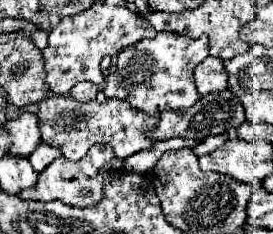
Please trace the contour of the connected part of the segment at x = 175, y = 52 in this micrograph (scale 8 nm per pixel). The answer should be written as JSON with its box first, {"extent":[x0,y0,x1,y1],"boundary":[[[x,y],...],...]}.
{"extent":[106,32,208,114],"boundary":[[[158,32],[154,38],[144,38],[118,54],[118,70],[106,76],[106,98],[126,100],[130,106],[156,114],[174,108],[190,108],[198,98],[194,86],[194,68],[208,56],[208,40],[200,36],[196,40],[176,32]]]}

